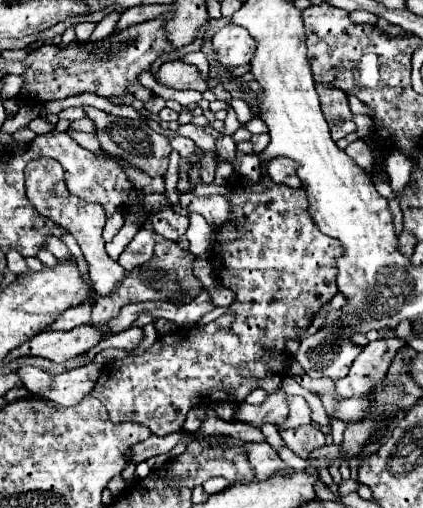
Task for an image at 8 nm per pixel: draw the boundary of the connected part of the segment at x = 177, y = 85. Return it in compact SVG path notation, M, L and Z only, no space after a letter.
M183 61L165 63L155 73L155 79L159 85L171 87L171 89L195 89L195 91L207 89L207 83L203 81L199 69L193 65L185 65Z

